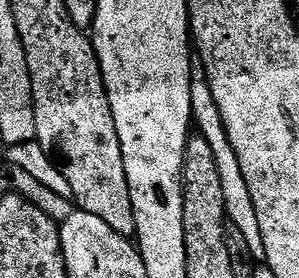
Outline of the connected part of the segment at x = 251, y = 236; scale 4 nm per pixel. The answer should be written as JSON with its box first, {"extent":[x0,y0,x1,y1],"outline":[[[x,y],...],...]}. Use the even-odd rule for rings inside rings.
{"extent":[192,53,265,261],"outline":[[[196,53],[192,57],[192,118],[195,130],[210,143],[214,149],[215,160],[218,161],[219,176],[222,177],[222,190],[225,198],[225,213],[243,232],[252,255],[257,261],[265,260],[265,245],[262,244],[262,233],[258,226],[258,217],[254,213],[254,201],[250,201],[250,189],[246,189],[246,177],[242,177],[242,165],[238,165],[238,157],[234,153],[234,145],[230,145],[230,137],[226,137],[226,125],[222,121],[222,113],[218,109],[218,101],[214,101],[214,93],[210,93],[210,81],[206,77],[206,65],[202,65],[202,57]]]}

